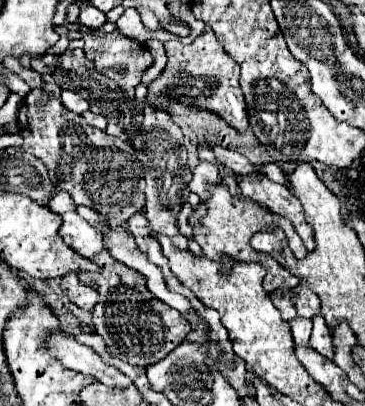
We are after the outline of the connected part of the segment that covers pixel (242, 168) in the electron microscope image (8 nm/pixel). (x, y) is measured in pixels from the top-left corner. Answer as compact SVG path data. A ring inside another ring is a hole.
M211 145L215 157L225 165L229 167L233 173L239 173L239 175L247 175L253 171L253 165L241 155L241 153L235 153L231 149L223 149L221 145Z

